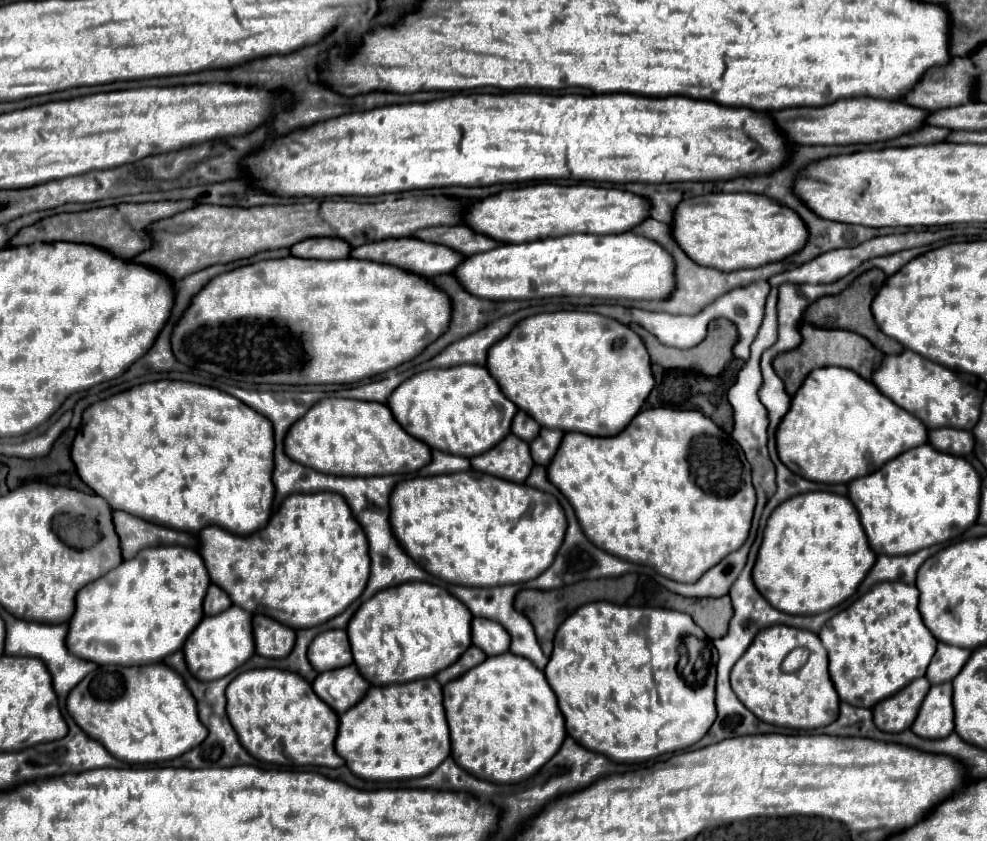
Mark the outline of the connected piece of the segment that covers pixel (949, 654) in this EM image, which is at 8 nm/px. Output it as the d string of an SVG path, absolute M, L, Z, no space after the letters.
M938 644L938 650L928 666L926 678L930 680L930 684L942 684L942 682L950 682L966 664L970 656L970 650L966 648L958 648L958 646L950 646L950 644Z

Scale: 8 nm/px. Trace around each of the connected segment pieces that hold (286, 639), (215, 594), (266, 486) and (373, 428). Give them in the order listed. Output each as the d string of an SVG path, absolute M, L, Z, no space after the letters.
M260 614L252 616L252 634L256 654L264 658L286 658L296 642L296 632L292 628L284 628L284 624Z
M210 584L206 598L204 598L204 616L214 616L218 612L224 612L226 608L230 608L230 598L226 596L226 592L222 592L222 588L218 588L216 584Z
M158 380L134 386L122 394L116 394L112 398L106 398L102 402L96 402L88 406L82 412L82 426L72 442L72 462L76 464L76 472L98 496L102 496L110 508L128 512L132 516L138 516L146 522L174 528L188 534L198 534L206 524L214 524L220 528L226 528L228 532L234 532L238 536L248 536L258 532L258 528L266 526L266 520L272 514L272 500L274 500L274 484L270 484L270 472L274 470L274 432L270 432L270 422L266 418L258 416L252 408L242 404L238 398L220 392L216 388L192 384L192 382L174 382L174 380Z
M324 398L306 416L296 420L284 438L284 452L290 460L338 476L378 476L416 472L430 462L430 448L402 432L386 404L348 398Z

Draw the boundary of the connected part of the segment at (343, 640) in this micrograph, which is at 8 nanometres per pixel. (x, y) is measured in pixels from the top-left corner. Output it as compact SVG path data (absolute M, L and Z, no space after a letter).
M328 630L314 638L308 648L308 660L316 672L342 668L352 662L350 642L344 630Z

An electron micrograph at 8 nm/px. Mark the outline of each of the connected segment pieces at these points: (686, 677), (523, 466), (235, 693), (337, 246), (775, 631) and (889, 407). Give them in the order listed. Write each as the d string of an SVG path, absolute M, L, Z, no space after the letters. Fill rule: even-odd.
M590 602L574 610L560 624L544 674L558 698L558 706L566 720L566 732L582 744L582 748L598 752L614 762L638 762L688 748L708 732L716 716L716 662L718 652L712 640L688 614L662 608Z
M508 434L492 450L470 458L470 464L474 470L518 484L526 480L534 466L528 444L514 434Z
M256 668L238 674L226 688L226 712L238 732L242 746L258 760L270 764L314 764L338 768L344 760L334 750L338 714L330 712L310 684L294 674L276 668Z
M310 238L310 240L298 242L290 248L290 256L314 258L314 260L348 258L346 252L350 252L350 246L344 240L334 240L334 238Z
M770 626L758 632L742 658L734 664L730 672L730 684L738 700L760 720L786 726L796 730L824 728L838 718L838 694L828 676L828 656L820 638L814 632L790 628L790 626ZM794 648L808 648L808 662L796 672L782 672L782 660Z
M846 368L812 370L798 392L792 396L790 410L776 430L776 448L782 464L806 480L824 484L846 484L858 476L866 476L878 470L886 460L906 452L906 448L916 448L918 444L926 442L928 430L918 418L910 416L906 410L898 408L892 400L882 396L882 392L878 392L872 382L862 380L854 372L846 372Z

